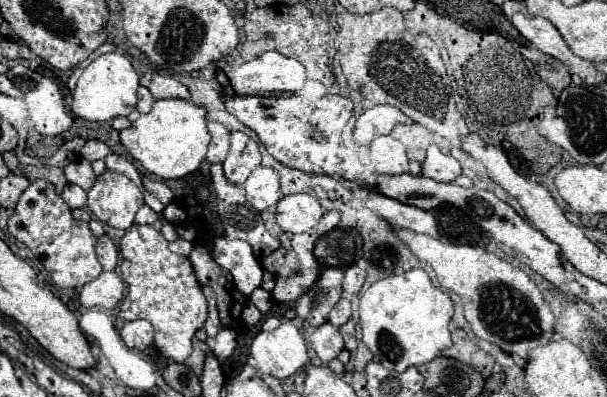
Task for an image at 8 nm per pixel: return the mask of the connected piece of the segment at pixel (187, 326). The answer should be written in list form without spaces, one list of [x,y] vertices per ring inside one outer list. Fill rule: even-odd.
[[[133,224],[121,238],[119,250],[123,256],[121,274],[127,284],[119,316],[123,320],[149,320],[155,330],[155,346],[167,358],[183,362],[191,354],[195,332],[205,324],[209,314],[207,298],[201,292],[201,282],[195,278],[189,258],[173,254],[165,236],[149,224]]]

